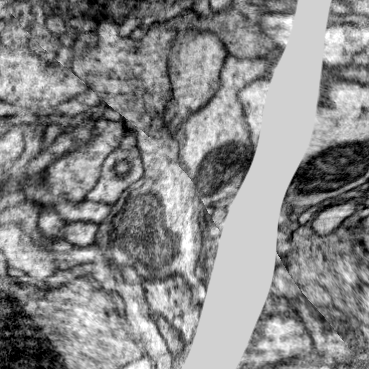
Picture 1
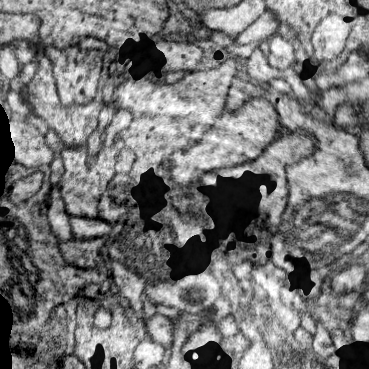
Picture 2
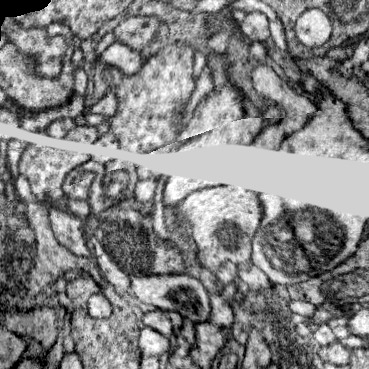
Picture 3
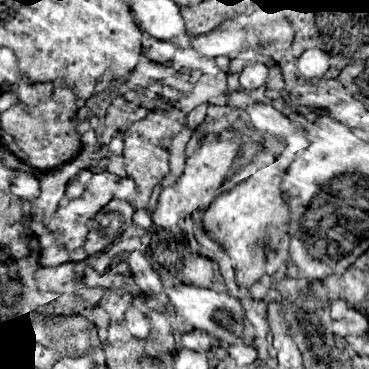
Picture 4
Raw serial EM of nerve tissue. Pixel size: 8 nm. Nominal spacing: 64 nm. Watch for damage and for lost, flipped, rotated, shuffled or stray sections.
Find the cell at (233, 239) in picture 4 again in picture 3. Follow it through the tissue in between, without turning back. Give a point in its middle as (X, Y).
(226, 212)

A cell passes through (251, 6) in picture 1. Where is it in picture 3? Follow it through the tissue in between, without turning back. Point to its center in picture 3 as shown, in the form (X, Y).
(257, 27)

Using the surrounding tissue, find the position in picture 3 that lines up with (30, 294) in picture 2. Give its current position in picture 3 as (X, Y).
(24, 264)

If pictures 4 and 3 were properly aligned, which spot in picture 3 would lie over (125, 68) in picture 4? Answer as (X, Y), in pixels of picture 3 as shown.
(119, 6)

